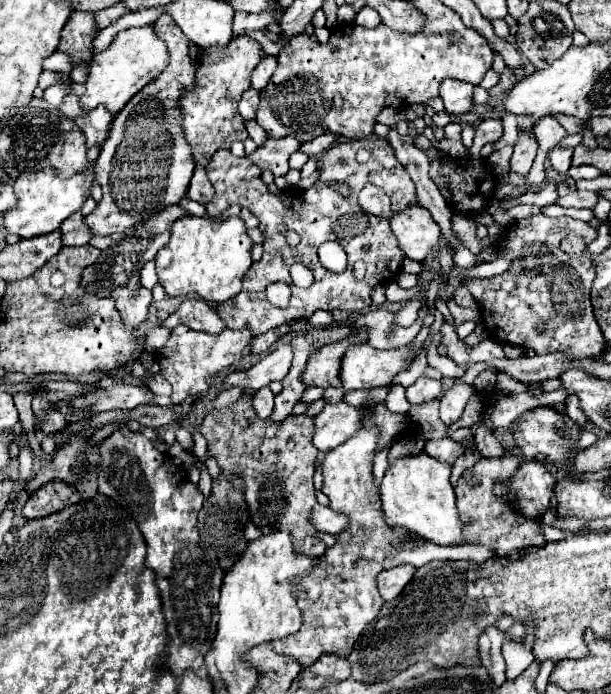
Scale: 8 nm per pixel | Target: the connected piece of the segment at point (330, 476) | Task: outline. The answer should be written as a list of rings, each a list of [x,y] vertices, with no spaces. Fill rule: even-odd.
[[[362,428],[350,440],[334,448],[326,454],[322,462],[324,486],[322,492],[330,498],[330,508],[338,512],[346,512],[350,516],[350,528],[338,534],[338,542],[332,548],[314,560],[312,572],[298,580],[296,600],[298,608],[302,608],[302,628],[288,636],[284,642],[274,642],[274,650],[284,656],[296,658],[302,666],[314,664],[322,654],[334,652],[340,656],[350,656],[356,640],[360,638],[362,630],[376,618],[384,600],[377,589],[376,578],[382,570],[398,566],[402,562],[410,562],[412,566],[420,568],[432,560],[470,560],[474,564],[484,564],[488,558],[496,554],[486,550],[486,546],[462,544],[462,546],[436,546],[428,540],[420,544],[412,541],[412,534],[405,529],[399,531],[388,526],[382,508],[378,490],[372,484],[372,460],[374,448],[378,442],[378,432],[374,428]],[[403,538],[409,538],[403,541]]]

